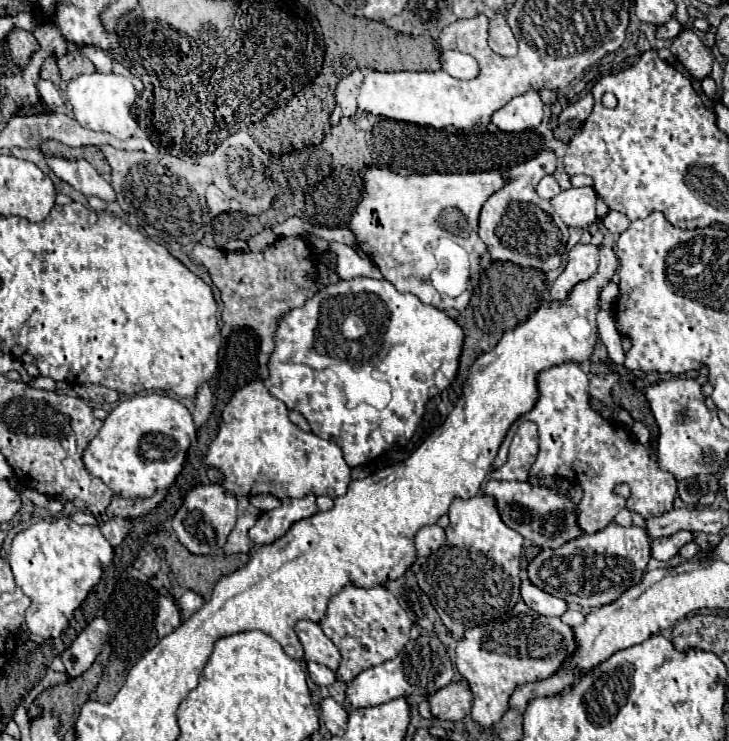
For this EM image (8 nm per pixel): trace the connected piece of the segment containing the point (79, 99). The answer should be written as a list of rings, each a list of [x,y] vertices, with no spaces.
[[[85,73],[69,81],[67,97],[73,107],[75,119],[91,131],[107,131],[117,139],[129,139],[137,131],[137,121],[131,113],[131,105],[137,99],[137,91],[129,77],[115,73]]]

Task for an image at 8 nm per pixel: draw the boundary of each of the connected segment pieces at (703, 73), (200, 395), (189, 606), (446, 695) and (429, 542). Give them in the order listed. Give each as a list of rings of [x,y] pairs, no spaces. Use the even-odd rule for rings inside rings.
[[[683,27],[679,31],[679,35],[672,40],[670,51],[689,69],[693,77],[703,79],[711,73],[711,53],[691,29]]]
[[[203,383],[197,391],[197,397],[195,397],[195,413],[193,413],[193,421],[197,425],[197,429],[209,419],[211,415],[211,409],[213,409],[213,393],[209,389],[207,383]]]
[[[185,591],[179,599],[177,599],[177,605],[181,609],[181,615],[183,619],[189,619],[195,611],[199,611],[203,607],[203,597],[197,595],[195,591]]]
[[[467,681],[449,683],[443,689],[439,689],[433,699],[429,701],[433,715],[441,721],[461,721],[473,705],[473,695],[467,685]]]
[[[427,525],[423,529],[419,529],[417,537],[415,537],[415,545],[417,545],[417,555],[419,557],[429,557],[431,551],[437,551],[445,541],[445,531],[439,525]]]

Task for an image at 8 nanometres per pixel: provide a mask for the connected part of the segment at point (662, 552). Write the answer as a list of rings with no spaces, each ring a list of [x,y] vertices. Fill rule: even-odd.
[[[679,531],[671,537],[659,537],[651,543],[651,555],[657,559],[657,561],[669,561],[671,557],[675,557],[679,553],[679,549],[693,541],[695,539],[695,533],[691,531]]]

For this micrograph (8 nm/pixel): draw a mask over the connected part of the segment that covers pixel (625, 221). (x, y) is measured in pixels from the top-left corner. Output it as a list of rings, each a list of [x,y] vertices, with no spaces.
[[[609,211],[609,215],[605,217],[603,223],[605,223],[605,227],[607,227],[611,233],[623,233],[623,231],[631,225],[629,217],[623,215],[623,213],[619,213],[619,211]]]

